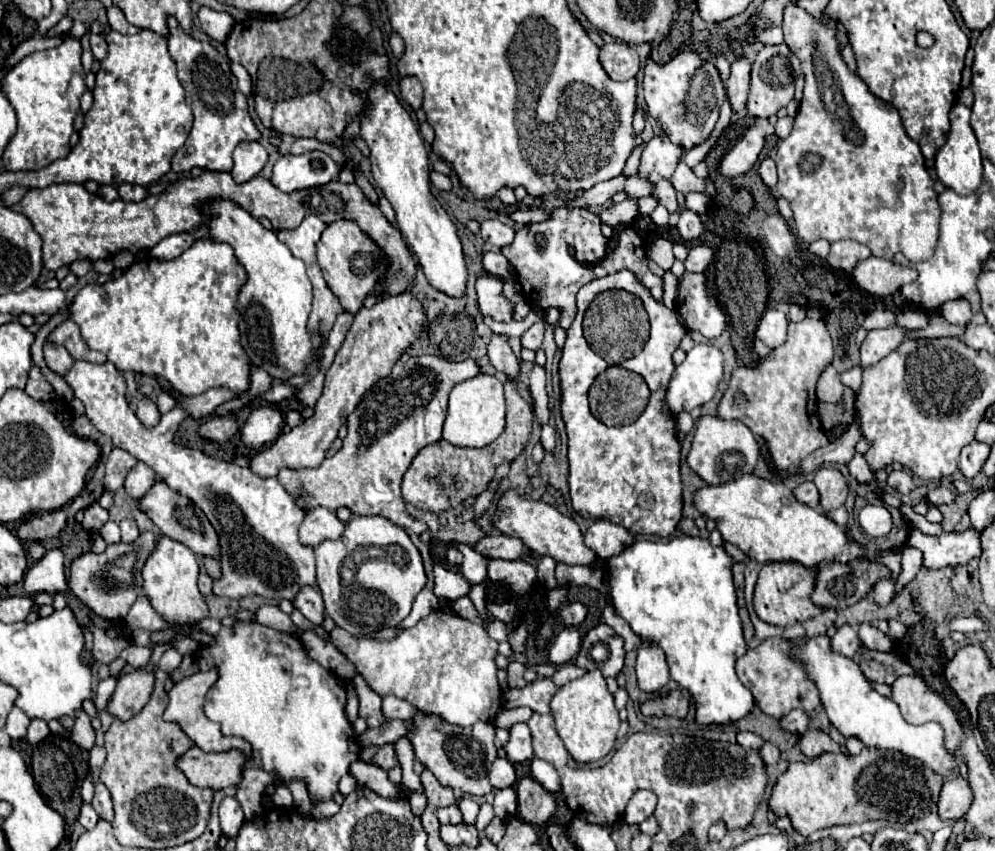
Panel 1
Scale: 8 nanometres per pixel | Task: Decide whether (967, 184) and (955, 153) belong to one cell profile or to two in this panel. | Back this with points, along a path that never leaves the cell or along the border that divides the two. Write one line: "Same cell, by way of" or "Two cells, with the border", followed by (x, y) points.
Same cell, by way of (959, 169)

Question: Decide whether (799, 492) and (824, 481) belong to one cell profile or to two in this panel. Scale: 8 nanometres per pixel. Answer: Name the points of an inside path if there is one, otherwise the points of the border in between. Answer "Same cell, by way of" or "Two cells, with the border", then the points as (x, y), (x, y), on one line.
Two cells, with the border (811, 479), (812, 482), (815, 484), (816, 490), (818, 490), (819, 492), (820, 510)

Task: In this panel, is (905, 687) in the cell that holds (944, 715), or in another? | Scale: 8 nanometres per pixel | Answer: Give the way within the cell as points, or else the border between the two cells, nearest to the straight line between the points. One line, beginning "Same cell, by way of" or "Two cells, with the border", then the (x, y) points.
Same cell, by way of (922, 702)

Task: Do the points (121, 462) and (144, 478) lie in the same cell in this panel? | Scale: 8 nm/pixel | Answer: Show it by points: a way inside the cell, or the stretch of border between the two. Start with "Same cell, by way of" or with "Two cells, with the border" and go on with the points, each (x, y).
Two cells, with the border (124, 488), (125, 477), (127, 476), (127, 473), (129, 473), (129, 471), (137, 464), (138, 460)

